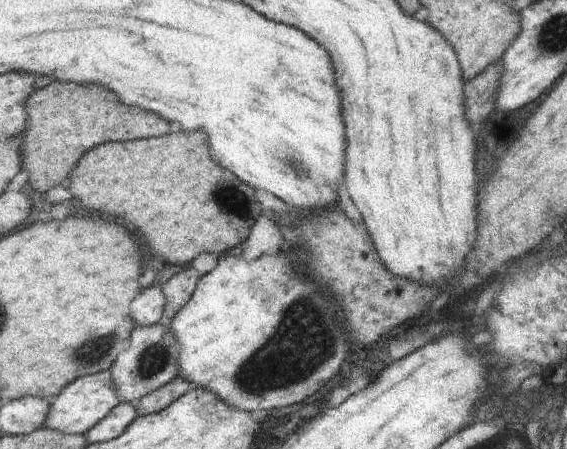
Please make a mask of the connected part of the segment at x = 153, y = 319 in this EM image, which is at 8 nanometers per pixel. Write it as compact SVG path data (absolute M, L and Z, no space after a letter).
M164 285L152 286L141 291L130 309L138 326L148 327L166 320L166 303L168 299L164 295Z

